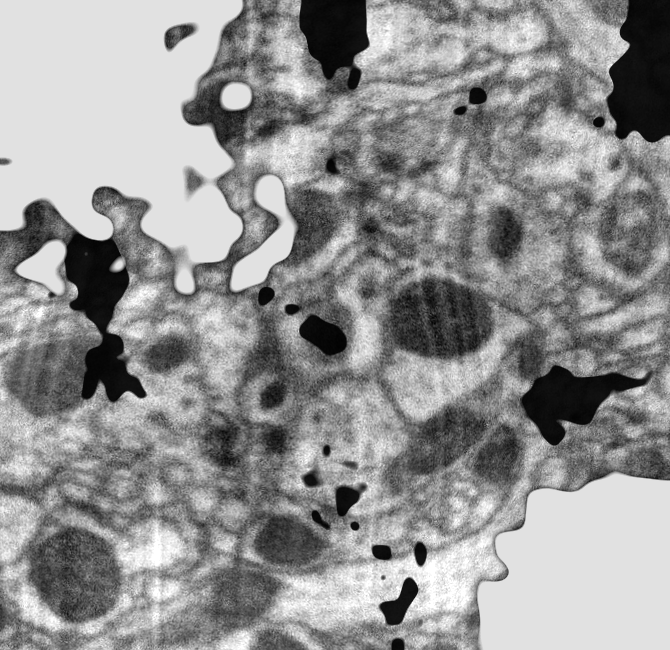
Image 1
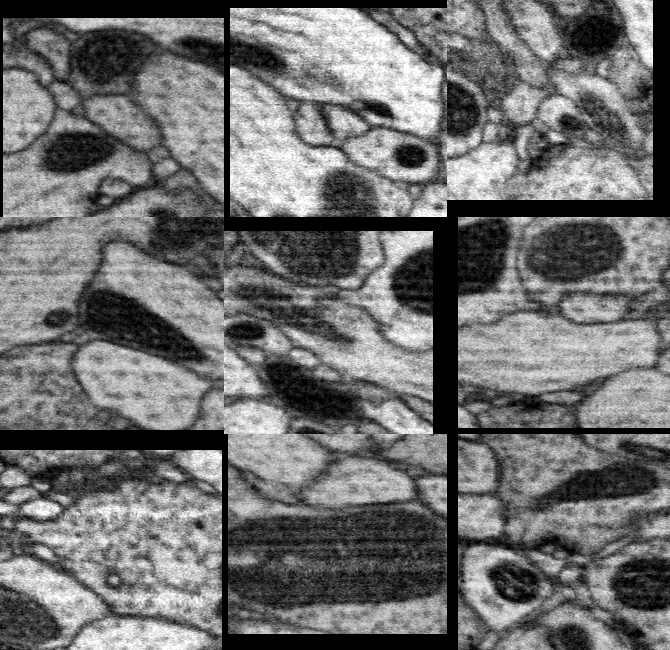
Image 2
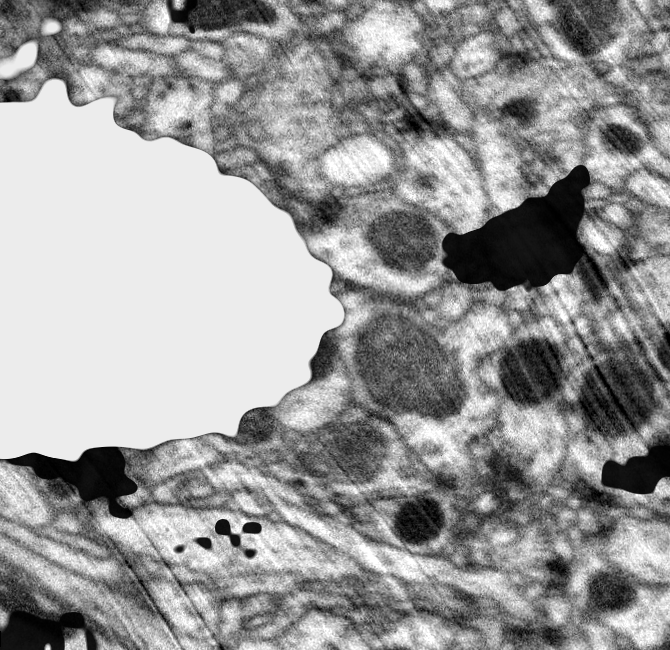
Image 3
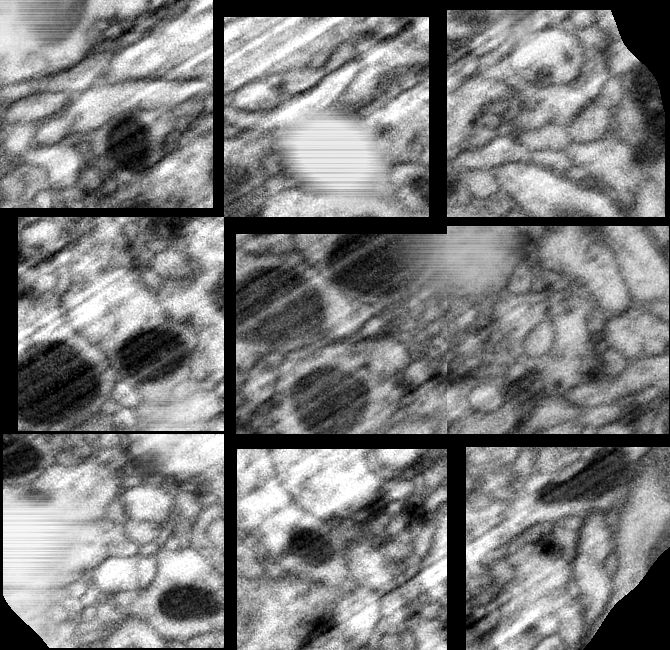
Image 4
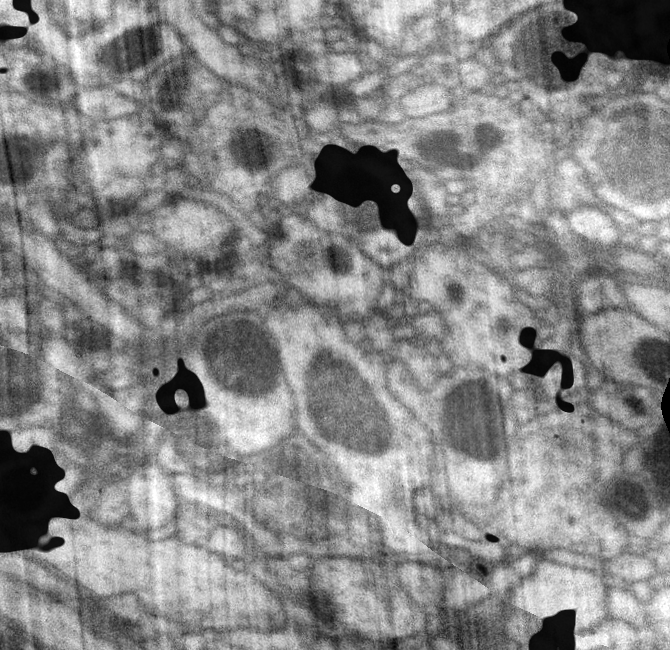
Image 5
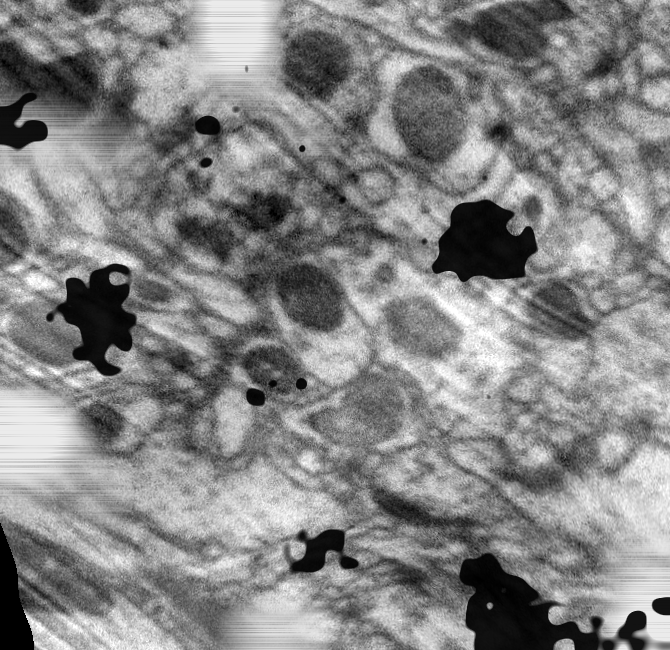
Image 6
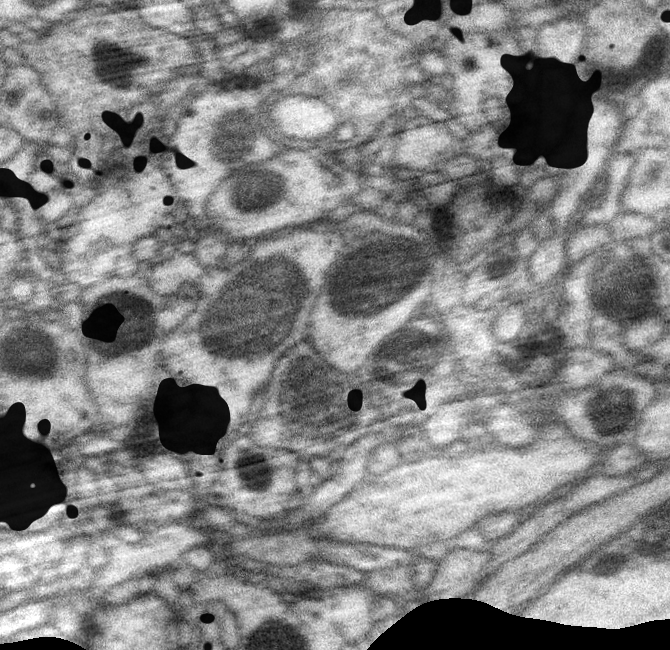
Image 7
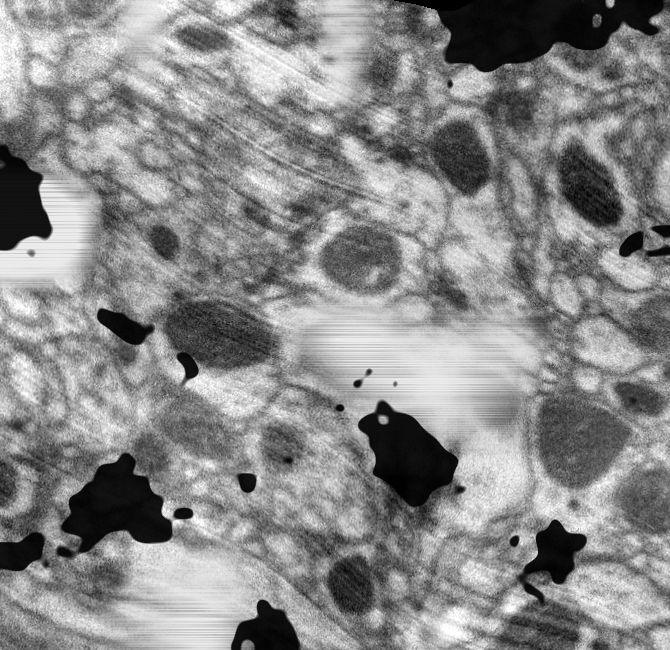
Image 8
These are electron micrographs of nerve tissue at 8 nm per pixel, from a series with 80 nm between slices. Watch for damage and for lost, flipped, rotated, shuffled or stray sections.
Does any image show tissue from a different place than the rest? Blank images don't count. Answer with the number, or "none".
2

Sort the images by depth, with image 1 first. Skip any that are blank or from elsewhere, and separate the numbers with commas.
1, 8, 4, 3, 7, 5, 6

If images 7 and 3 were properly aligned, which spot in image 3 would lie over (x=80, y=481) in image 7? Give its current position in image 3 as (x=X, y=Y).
(x=578, y=535)

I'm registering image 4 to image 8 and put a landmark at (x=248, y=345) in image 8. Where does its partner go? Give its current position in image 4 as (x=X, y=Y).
(x=353, y=264)

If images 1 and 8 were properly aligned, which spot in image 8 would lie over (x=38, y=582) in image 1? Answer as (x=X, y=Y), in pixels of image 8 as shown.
(x=574, y=645)

